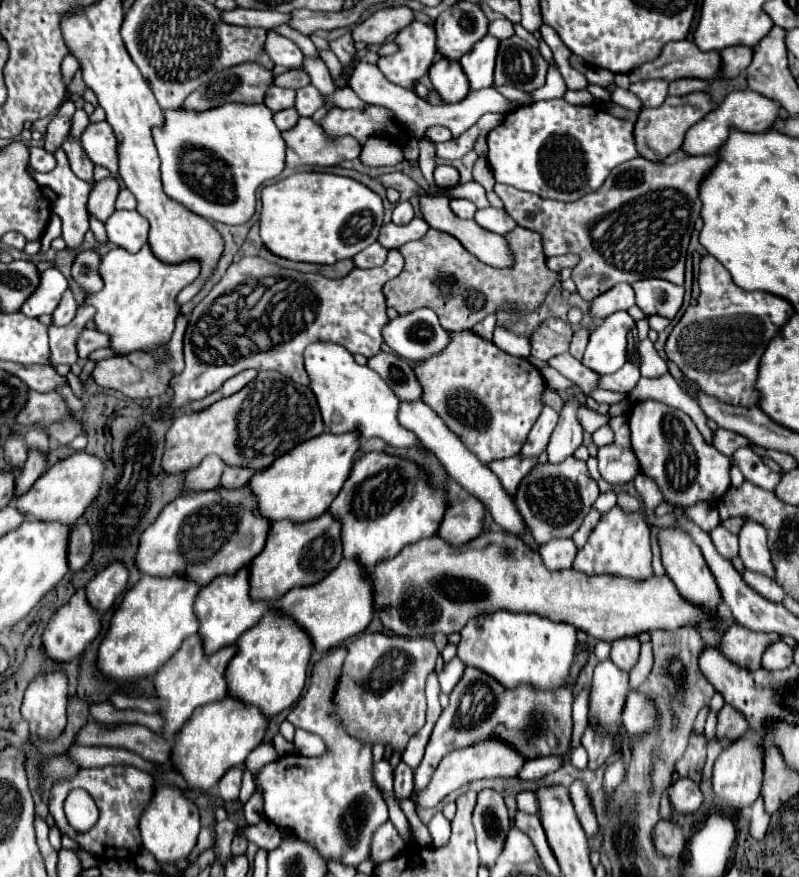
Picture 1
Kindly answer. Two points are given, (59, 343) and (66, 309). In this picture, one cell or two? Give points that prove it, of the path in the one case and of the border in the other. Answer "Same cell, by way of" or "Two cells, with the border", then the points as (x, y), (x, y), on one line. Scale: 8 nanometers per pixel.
Two cells, with the border (52, 325), (66, 326), (66, 323), (71, 322), (71, 320), (73, 320), (73, 318), (75, 317), (78, 306)

